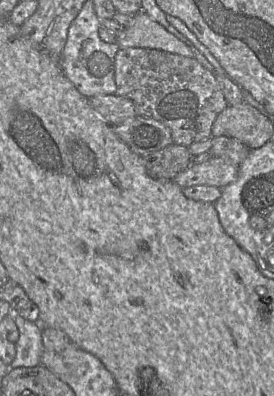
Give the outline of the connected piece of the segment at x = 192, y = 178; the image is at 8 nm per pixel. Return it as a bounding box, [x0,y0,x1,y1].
[172,156,239,189]

